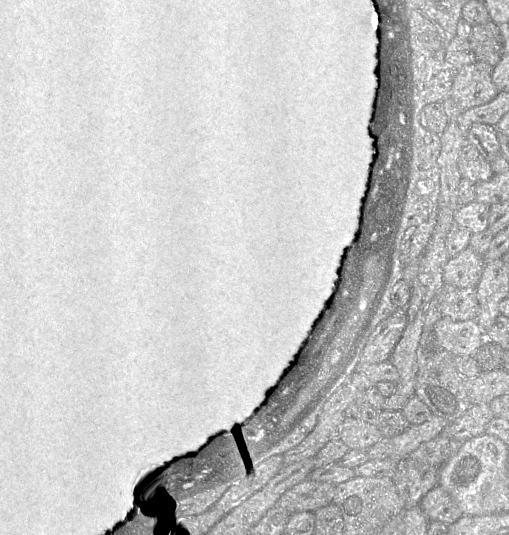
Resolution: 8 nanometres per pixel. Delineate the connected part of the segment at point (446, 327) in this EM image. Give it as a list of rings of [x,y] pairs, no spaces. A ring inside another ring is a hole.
[[[442,317],[435,324],[434,333],[441,347],[453,356],[474,356],[485,341],[476,320],[453,321],[448,317]]]

